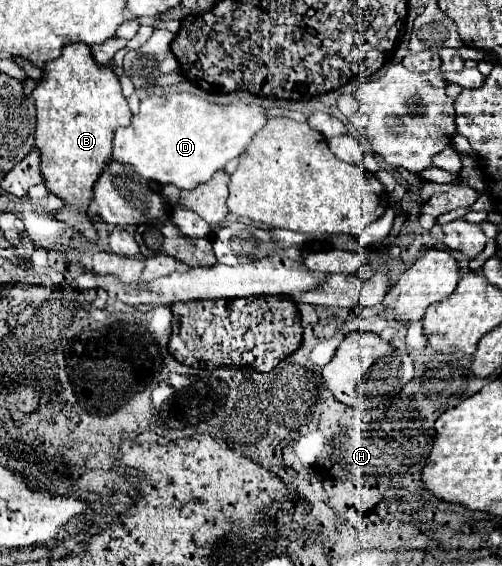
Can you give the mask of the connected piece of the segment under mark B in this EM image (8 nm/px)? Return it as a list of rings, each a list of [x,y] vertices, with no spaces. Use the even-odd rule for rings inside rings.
[[[67,44],[63,46],[63,54],[59,58],[41,66],[43,78],[33,90],[37,108],[35,144],[41,150],[45,186],[51,194],[65,200],[57,218],[81,230],[87,240],[95,240],[95,230],[87,218],[95,178],[99,178],[99,172],[103,172],[103,166],[111,158],[115,128],[129,126],[131,122],[127,98],[121,94],[119,76],[113,70],[111,62],[103,66],[97,64],[87,44]],[[67,194],[75,194],[75,206]]]

